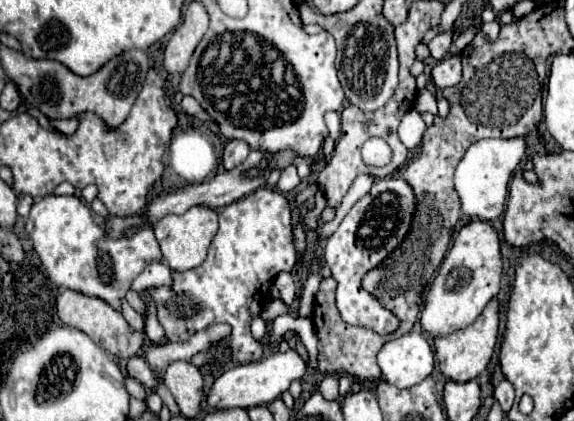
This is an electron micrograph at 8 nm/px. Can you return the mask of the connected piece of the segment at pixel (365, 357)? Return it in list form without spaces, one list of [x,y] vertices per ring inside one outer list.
[[[322,279],[320,289],[316,293],[314,299],[314,313],[312,313],[312,323],[314,323],[314,331],[318,337],[318,363],[320,363],[320,371],[324,375],[352,375],[358,381],[368,381],[368,383],[376,383],[380,379],[380,367],[376,365],[376,351],[380,351],[380,347],[390,339],[390,335],[376,335],[374,331],[368,331],[364,327],[354,327],[342,321],[338,309],[336,309],[336,301],[334,301],[334,291],[336,291],[336,281],[330,279]]]

